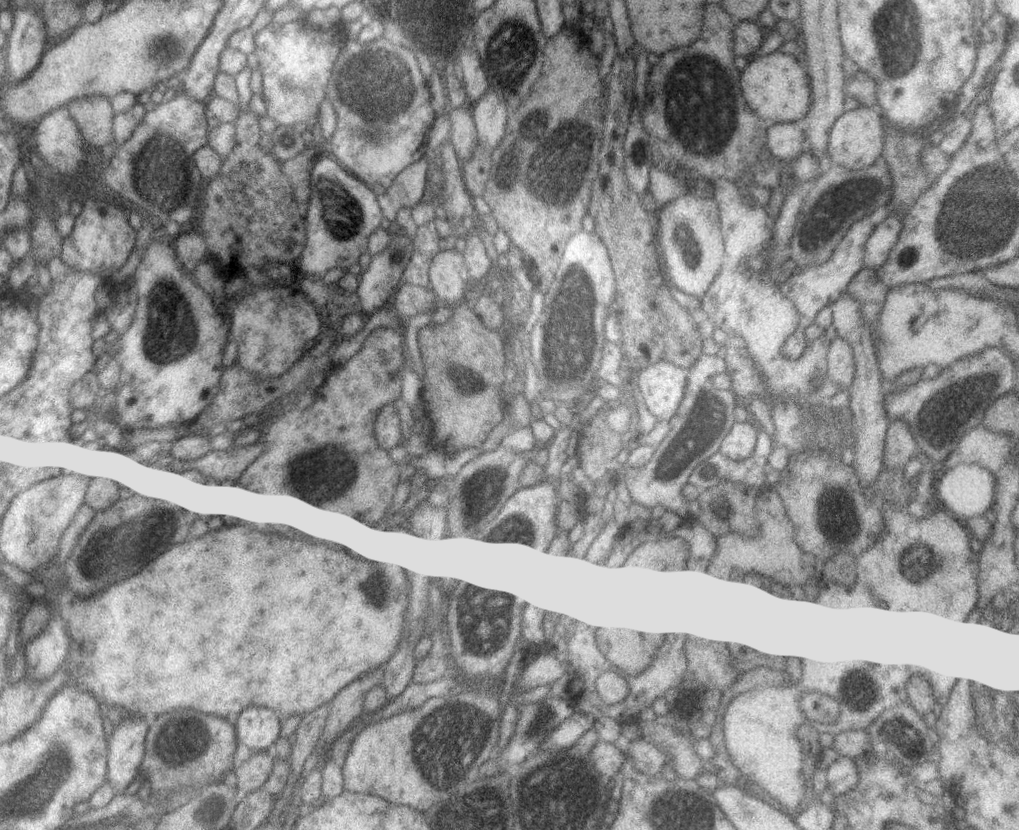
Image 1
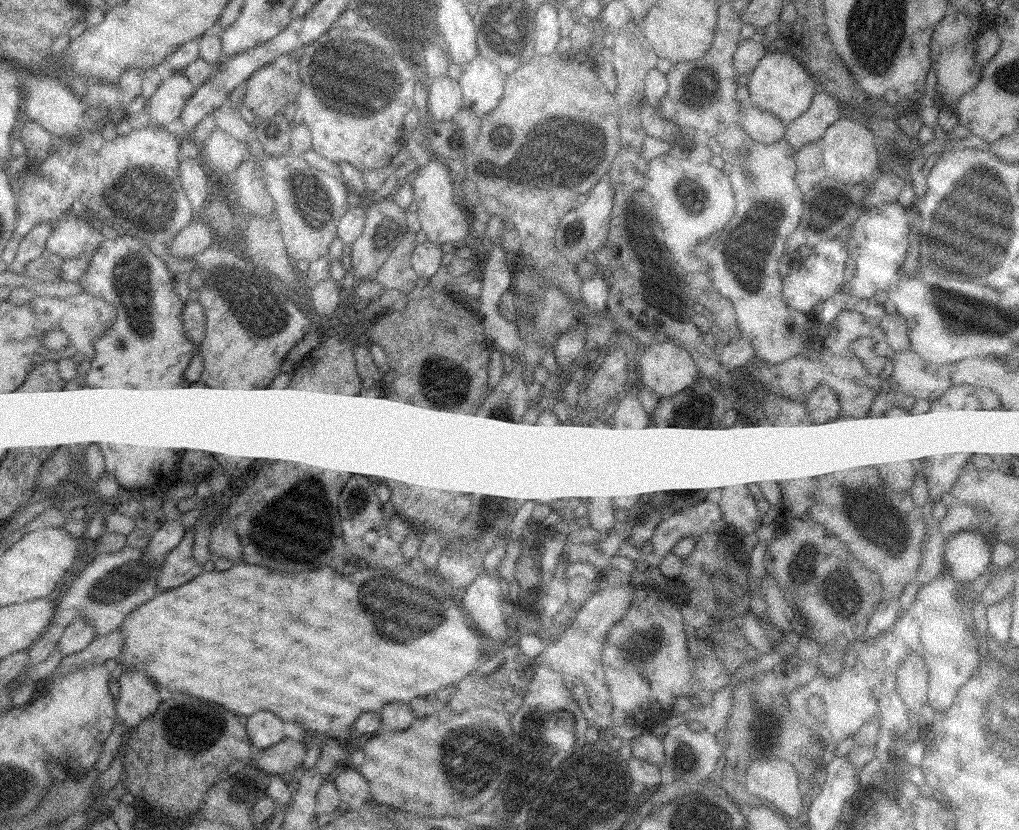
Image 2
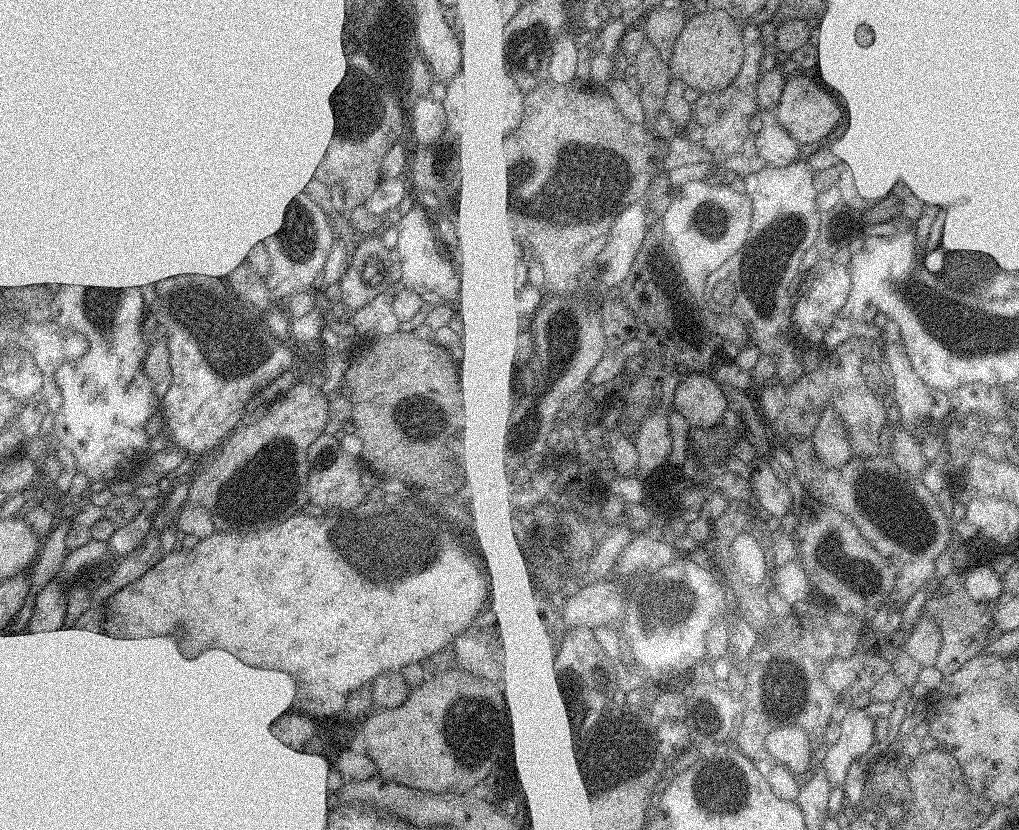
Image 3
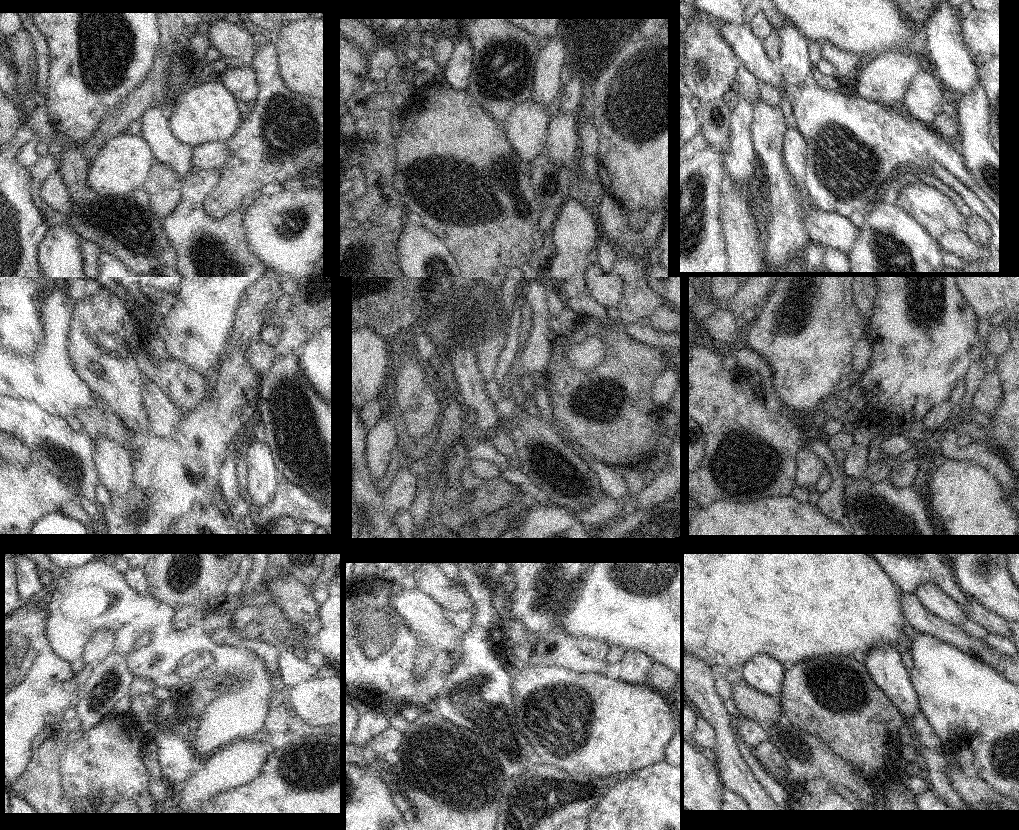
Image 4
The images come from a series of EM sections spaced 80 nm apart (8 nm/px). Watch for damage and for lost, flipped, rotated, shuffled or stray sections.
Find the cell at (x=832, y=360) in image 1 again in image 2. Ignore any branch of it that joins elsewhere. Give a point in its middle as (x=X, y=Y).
(x=823, y=405)

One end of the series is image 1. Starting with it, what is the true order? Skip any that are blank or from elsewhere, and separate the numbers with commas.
1, 4, 2, 3

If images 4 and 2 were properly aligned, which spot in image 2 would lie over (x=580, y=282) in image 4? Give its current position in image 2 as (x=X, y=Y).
(x=454, y=259)

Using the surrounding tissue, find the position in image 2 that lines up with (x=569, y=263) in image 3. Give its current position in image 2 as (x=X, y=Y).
(x=542, y=223)

